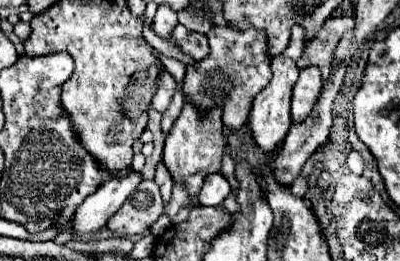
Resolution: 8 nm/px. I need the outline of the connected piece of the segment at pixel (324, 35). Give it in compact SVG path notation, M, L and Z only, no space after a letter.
M329 17L323 25L323 29L307 43L303 55L297 61L299 69L305 69L309 65L315 65L321 69L323 81L329 79L331 73L331 59L333 59L333 51L337 47L337 43L341 41L341 35L347 29L355 27L355 19L353 17Z

